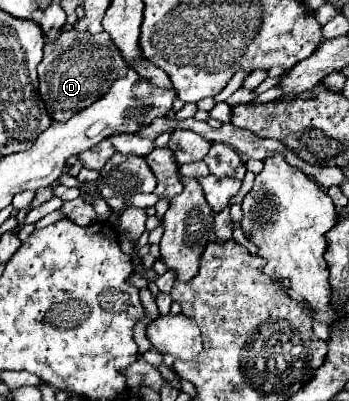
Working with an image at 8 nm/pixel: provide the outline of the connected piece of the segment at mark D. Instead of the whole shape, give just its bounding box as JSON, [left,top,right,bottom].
[37,33,127,121]

